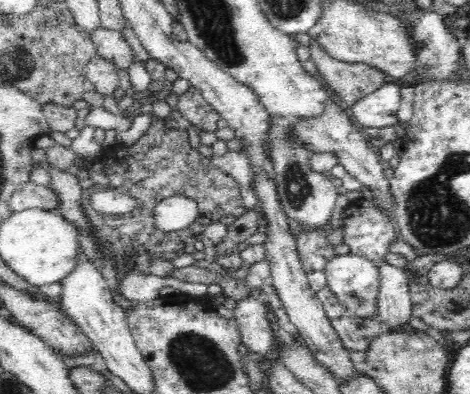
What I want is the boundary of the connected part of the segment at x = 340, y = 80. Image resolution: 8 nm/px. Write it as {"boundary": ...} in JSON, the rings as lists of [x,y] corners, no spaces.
{"boundary":[[[313,40],[310,42],[311,59],[318,68],[321,83],[342,100],[344,108],[354,108],[364,96],[380,90],[392,82],[388,73],[367,64],[346,64],[329,58]]]}

